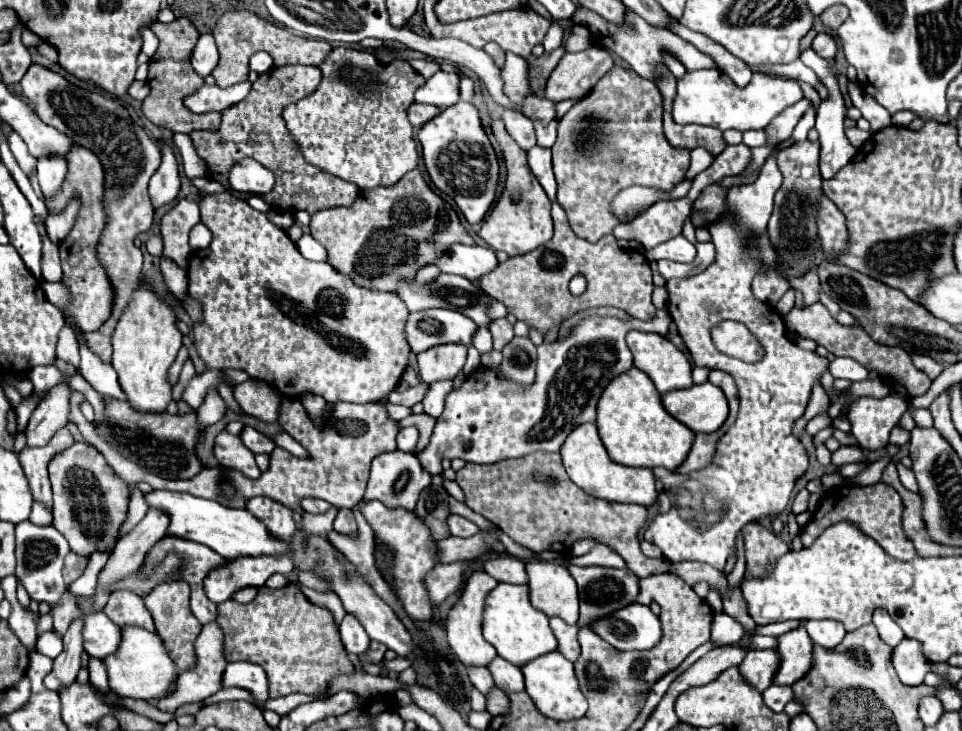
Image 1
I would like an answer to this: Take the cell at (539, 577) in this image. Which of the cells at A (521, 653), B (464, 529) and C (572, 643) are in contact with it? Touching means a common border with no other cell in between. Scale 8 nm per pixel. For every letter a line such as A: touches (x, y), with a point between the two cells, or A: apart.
A: touches (533, 605)
B: apart
C: touches (562, 620)

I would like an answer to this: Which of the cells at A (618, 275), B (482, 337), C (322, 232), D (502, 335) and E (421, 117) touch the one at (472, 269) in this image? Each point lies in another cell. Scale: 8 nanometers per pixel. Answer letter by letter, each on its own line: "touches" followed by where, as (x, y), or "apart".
A: touches (488, 272)
B: apart
C: touches (454, 244)
D: apart
E: apart

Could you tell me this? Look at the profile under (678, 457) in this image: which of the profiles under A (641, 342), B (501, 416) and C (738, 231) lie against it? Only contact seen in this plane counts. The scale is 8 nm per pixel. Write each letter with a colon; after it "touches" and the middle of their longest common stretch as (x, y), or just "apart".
A: touches (649, 378)
B: touches (605, 387)
C: touches (664, 468)

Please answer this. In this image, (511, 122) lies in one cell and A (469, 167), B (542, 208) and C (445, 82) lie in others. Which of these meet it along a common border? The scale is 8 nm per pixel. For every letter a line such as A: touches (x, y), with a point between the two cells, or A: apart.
A: apart
B: touches (512, 136)
C: apart

